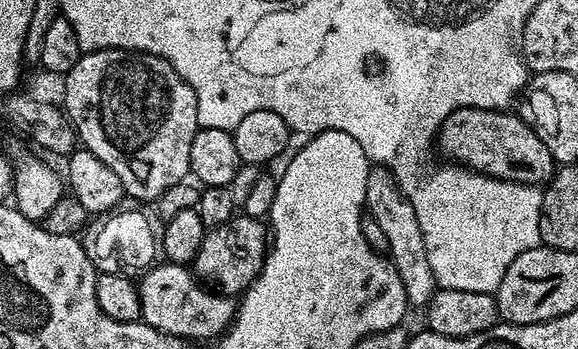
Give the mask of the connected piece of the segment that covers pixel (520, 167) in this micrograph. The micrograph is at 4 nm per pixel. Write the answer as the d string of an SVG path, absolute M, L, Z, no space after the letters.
M460 107L459 110L447 117L447 121L435 136L435 143L440 154L442 151L449 158L446 160L479 171L483 175L490 175L492 179L505 179L508 183L548 184L555 174L553 154L549 152L544 141L537 136L537 132L525 122L520 114L509 114L513 113L505 109L480 111L474 107Z

